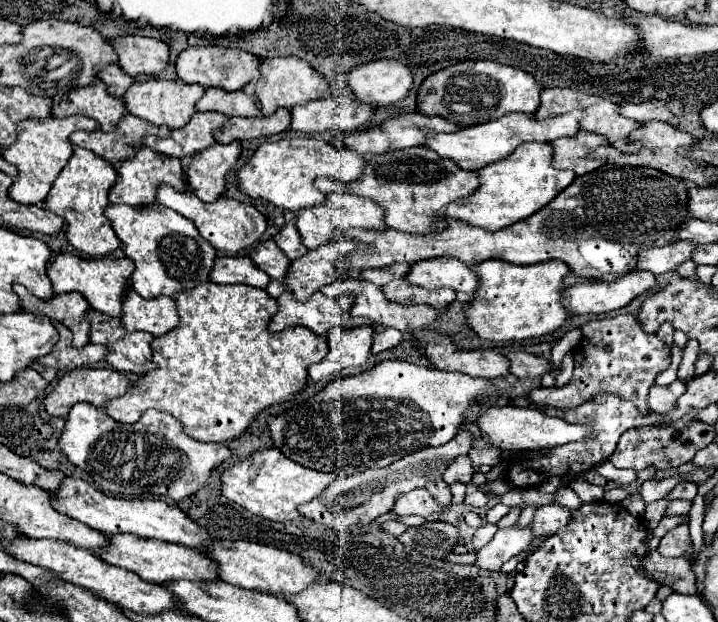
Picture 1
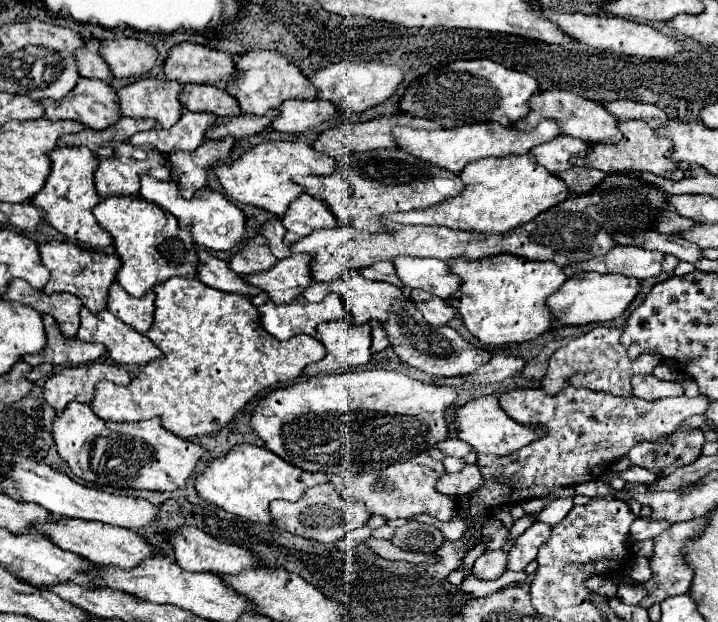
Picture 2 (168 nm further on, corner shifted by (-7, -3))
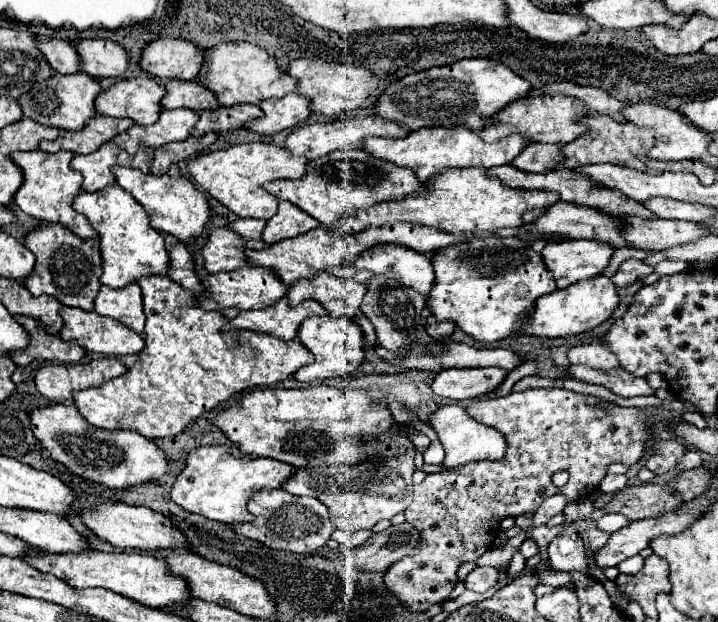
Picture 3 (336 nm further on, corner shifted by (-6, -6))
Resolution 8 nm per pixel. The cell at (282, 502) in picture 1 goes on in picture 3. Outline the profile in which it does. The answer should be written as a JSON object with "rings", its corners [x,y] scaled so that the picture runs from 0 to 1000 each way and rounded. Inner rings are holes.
{"rings":[[[318,715],[276,719],[265,725],[259,751],[248,764],[240,783],[240,802],[259,822],[284,828],[309,841],[348,841],[351,828],[345,822],[345,805],[362,786],[393,786],[396,777],[412,760],[401,744],[370,735],[329,735],[320,728]]]}

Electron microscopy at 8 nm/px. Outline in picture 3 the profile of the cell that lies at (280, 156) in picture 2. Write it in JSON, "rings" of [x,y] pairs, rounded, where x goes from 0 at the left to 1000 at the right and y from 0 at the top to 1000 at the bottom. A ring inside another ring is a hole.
{"rings":[[[343,230],[279,249],[262,262],[262,275],[284,307],[290,307],[331,349],[376,352],[384,346],[390,320],[376,314],[368,304],[368,294],[382,288],[421,288],[426,281],[426,265],[429,259],[423,252],[412,252],[396,236],[376,230]]]}

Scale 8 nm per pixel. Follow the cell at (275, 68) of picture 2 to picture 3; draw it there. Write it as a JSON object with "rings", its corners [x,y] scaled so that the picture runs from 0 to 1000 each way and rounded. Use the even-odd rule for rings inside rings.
{"rings":[[[306,69],[287,82],[284,108],[276,121],[276,130],[290,140],[306,162],[309,172],[323,169],[359,169],[370,159],[390,159],[401,150],[415,150],[415,133],[401,117],[390,114],[384,95],[373,88],[365,76],[351,69]]]}

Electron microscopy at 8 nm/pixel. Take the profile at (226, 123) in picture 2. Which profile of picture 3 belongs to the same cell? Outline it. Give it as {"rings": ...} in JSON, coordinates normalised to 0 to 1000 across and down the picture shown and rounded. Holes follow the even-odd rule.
{"rings":[[[340,169],[340,172],[306,172],[306,178],[276,178],[279,191],[273,204],[267,207],[270,220],[281,220],[292,211],[309,214],[309,211],[329,211],[337,207],[345,195],[362,191],[365,175],[359,169]]]}

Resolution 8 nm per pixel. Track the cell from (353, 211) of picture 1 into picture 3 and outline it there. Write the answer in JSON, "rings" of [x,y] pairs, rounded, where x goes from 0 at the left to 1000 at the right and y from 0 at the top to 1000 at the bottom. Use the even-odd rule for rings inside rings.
{"rings":[[[390,323],[387,342],[379,352],[373,352],[373,365],[368,368],[368,387],[379,394],[393,384],[407,384],[409,378],[429,375],[440,365],[446,365],[446,359],[437,349],[418,339],[409,326]]]}

